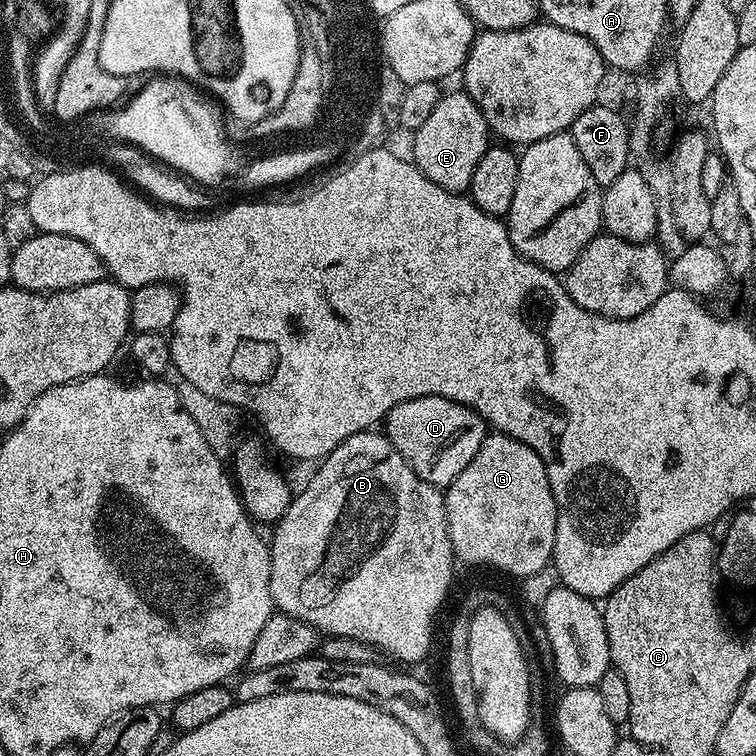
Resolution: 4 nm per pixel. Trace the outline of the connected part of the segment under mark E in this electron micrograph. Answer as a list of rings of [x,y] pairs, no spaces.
[[[454,90],[454,126],[418,126],[414,130],[416,136],[412,140],[412,153],[410,159],[416,165],[416,169],[430,182],[442,186],[442,190],[447,192],[467,193],[470,182],[474,178],[474,169],[477,168],[478,162],[482,162],[482,154],[490,147],[490,129],[482,110],[463,90]]]

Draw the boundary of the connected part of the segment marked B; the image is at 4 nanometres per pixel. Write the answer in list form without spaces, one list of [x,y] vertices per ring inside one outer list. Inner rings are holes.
[[[369,430],[359,432],[342,441],[329,456],[319,461],[316,473],[308,480],[304,489],[297,491],[292,497],[290,506],[282,514],[282,518],[274,525],[276,533],[270,536],[270,594],[272,603],[277,613],[285,616],[293,616],[316,629],[317,633],[325,637],[338,637],[357,639],[375,649],[377,653],[385,652],[393,656],[396,661],[404,666],[416,664],[428,656],[432,648],[432,623],[448,596],[448,587],[452,584],[452,564],[454,565],[454,553],[452,543],[448,537],[448,523],[446,522],[446,510],[444,509],[444,492],[435,488],[430,482],[418,478],[414,470],[394,450],[394,446],[388,441],[387,435],[379,431]]]

